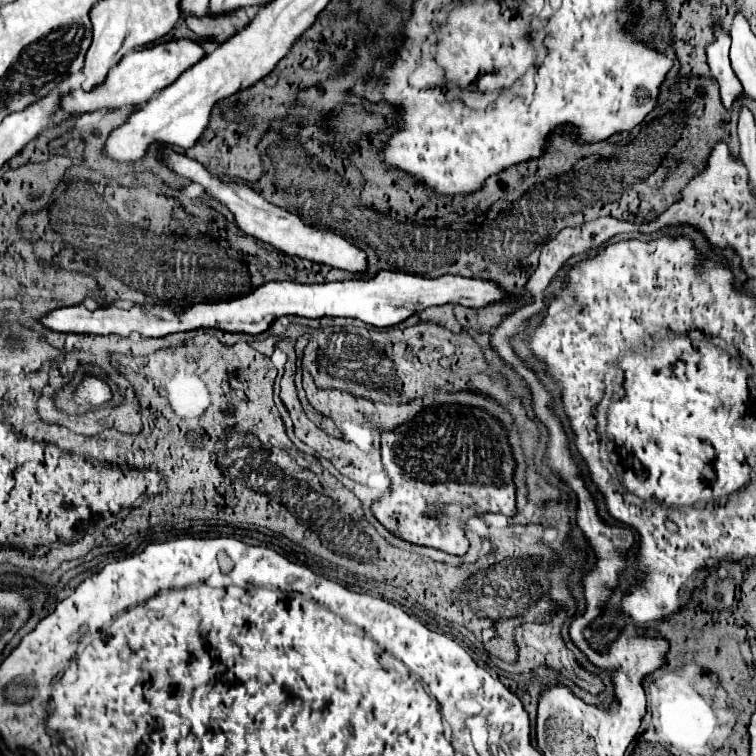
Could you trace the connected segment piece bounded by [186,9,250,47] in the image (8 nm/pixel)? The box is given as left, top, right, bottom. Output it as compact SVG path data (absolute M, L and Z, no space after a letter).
M244 9L232 11L230 15L218 15L218 17L202 17L202 19L186 19L186 25L196 33L198 39L208 41L210 45L222 45L226 39L234 37L238 31L242 31L250 23L250 17Z

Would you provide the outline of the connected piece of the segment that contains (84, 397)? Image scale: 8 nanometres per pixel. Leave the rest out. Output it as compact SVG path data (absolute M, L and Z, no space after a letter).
M84 379L82 385L76 389L76 403L90 403L92 407L98 407L108 403L110 399L110 387L98 379Z

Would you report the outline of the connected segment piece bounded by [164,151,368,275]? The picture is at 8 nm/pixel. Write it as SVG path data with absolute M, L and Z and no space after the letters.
M166 151L166 163L172 171L176 171L178 175L202 185L210 195L214 195L224 207L228 207L236 221L238 221L238 227L264 241L264 243L270 243L272 247L284 251L286 255L296 255L296 257L302 257L302 259L308 259L308 261L314 261L314 263L322 263L322 265L330 265L330 267L336 267L336 269L344 269L344 271L350 271L350 273L366 273L368 271L368 259L366 259L366 253L348 243L344 237L340 237L338 233L332 233L332 231L322 231L322 229L316 229L312 225L306 225L298 215L282 209L282 207L276 207L272 203L268 203L260 193L256 193L254 189L250 189L248 185L244 183L222 183L220 179L214 179L202 163L186 157L186 155L176 155L172 151Z

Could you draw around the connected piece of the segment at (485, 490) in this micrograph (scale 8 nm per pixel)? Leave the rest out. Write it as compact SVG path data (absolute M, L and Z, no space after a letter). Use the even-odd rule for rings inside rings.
M434 405L434 407L424 407L424 411L422 411L422 415L416 415L412 421L406 421L406 423L402 423L402 425L398 425L398 427L394 427L394 429L390 429L390 431L380 431L380 455L382 455L382 465L384 465L384 469L386 469L386 473L388 473L388 477L414 477L414 479L418 479L418 481L422 481L422 485L426 487L424 491L438 491L438 497L440 497L440 501L438 501L438 505L440 505L440 517L436 515L436 513L432 513L432 519L430 519L430 511L428 511L428 505L426 503L414 503L414 501L410 501L410 503L406 503L406 499L398 499L392 491L386 495L386 497L382 497L382 499L378 499L378 501L374 501L372 503L372 513L374 513L374 517L392 533L392 535L396 535L396 537L400 537L400 539L404 539L404 541L408 541L408 543L414 543L414 545L422 545L422 547L432 547L432 549L438 549L438 551L446 551L446 553L450 553L450 555L466 555L466 551L468 551L468 547L470 547L470 543L468 543L468 537L466 537L466 533L464 533L464 525L466 525L466 521L468 519L472 519L472 517L482 517L484 513L502 513L502 515L516 515L518 513L518 509L516 509L516 485L514 485L514 469L516 469L516 461L514 461L514 453L512 453L512 445L508 443L508 431L504 429L504 425L496 419L496 417L492 417L488 411L482 411L480 407L468 407L468 405ZM426 513L426 517L430 519L428 523L416 523L416 519L420 519L422 515Z

